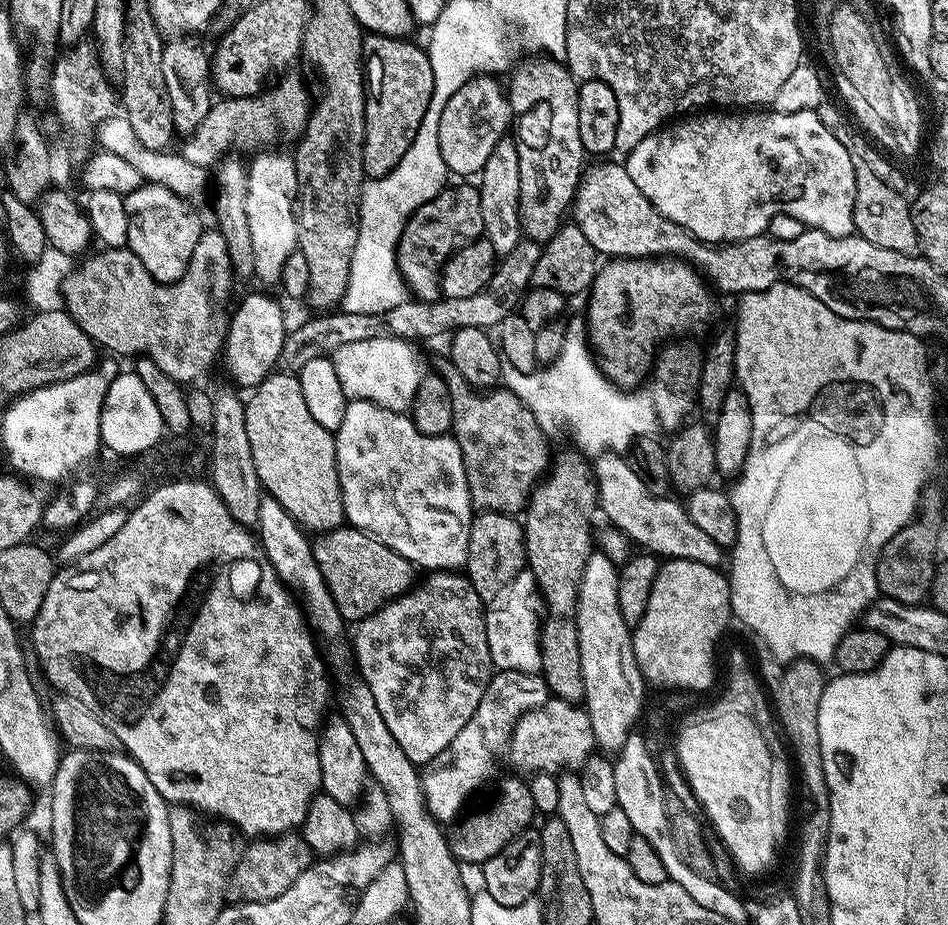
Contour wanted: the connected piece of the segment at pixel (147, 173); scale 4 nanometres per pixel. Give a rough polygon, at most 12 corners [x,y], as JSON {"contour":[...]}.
{"contour":[[122,114],[98,129],[103,151],[145,181],[196,202],[210,172],[179,151],[144,148]]}

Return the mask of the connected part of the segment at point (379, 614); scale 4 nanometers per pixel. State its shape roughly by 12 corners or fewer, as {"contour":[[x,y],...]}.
{"contour":[[436,570],[355,625],[358,675],[425,766],[494,672],[486,604]]}

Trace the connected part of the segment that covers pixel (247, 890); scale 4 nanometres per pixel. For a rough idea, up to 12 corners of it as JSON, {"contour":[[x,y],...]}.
{"contour":[[300,834],[256,838],[227,895],[278,898],[313,863]]}

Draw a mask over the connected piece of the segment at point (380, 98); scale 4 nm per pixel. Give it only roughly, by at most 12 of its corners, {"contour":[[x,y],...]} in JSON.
{"contour":[[365,35],[364,171],[418,134],[434,70],[411,39]]}

